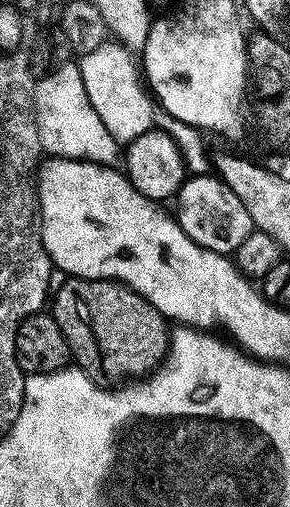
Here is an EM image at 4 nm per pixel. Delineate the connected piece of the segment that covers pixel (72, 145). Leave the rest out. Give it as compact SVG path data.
M72 62L60 72L42 79L41 91L42 130L45 151L50 157L91 162L97 166L118 167L123 160L123 148L104 124L94 103L90 100L82 70Z

